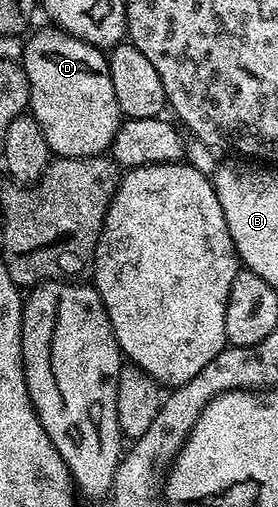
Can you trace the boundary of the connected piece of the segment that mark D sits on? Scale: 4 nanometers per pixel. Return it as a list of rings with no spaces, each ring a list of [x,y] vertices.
[[[55,25],[47,26],[24,39],[27,110],[37,119],[53,156],[91,159],[93,155],[103,155],[111,148],[122,122],[107,54]]]

